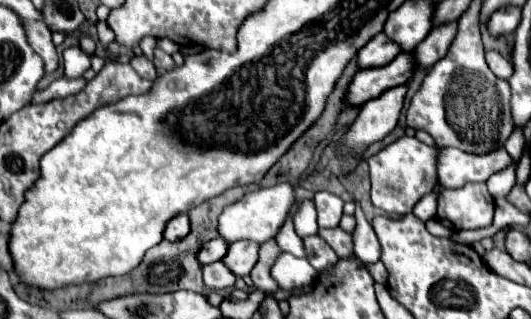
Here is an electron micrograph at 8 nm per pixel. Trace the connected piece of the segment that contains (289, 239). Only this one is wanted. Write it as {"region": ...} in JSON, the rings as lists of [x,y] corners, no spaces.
{"region":[[[288,216],[284,226],[280,228],[280,232],[276,236],[276,244],[278,244],[278,248],[282,248],[282,252],[288,252],[288,254],[294,254],[300,258],[304,256],[304,244],[302,244],[302,238],[298,238],[298,234],[294,232],[292,216]]]}

